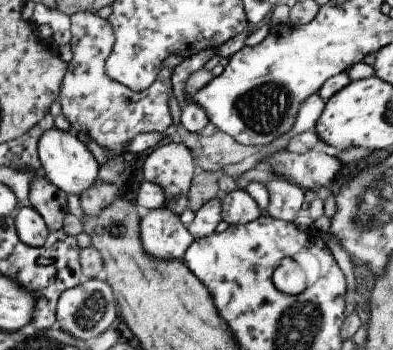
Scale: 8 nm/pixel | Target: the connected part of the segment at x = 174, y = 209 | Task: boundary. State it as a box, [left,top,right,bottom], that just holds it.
[142,142,196,216]

